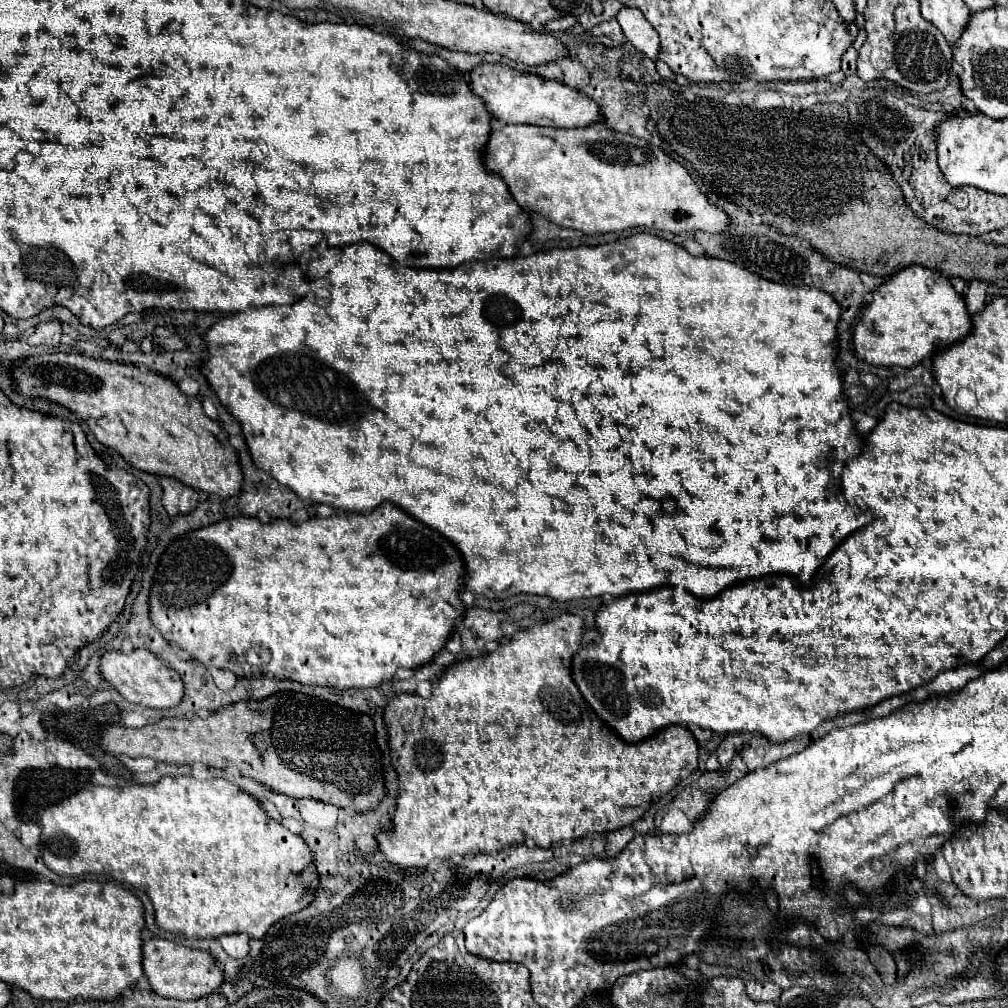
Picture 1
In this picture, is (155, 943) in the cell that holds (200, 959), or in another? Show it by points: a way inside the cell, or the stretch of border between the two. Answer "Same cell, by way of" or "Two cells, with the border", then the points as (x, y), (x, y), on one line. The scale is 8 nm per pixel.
Same cell, by way of (167, 949)

